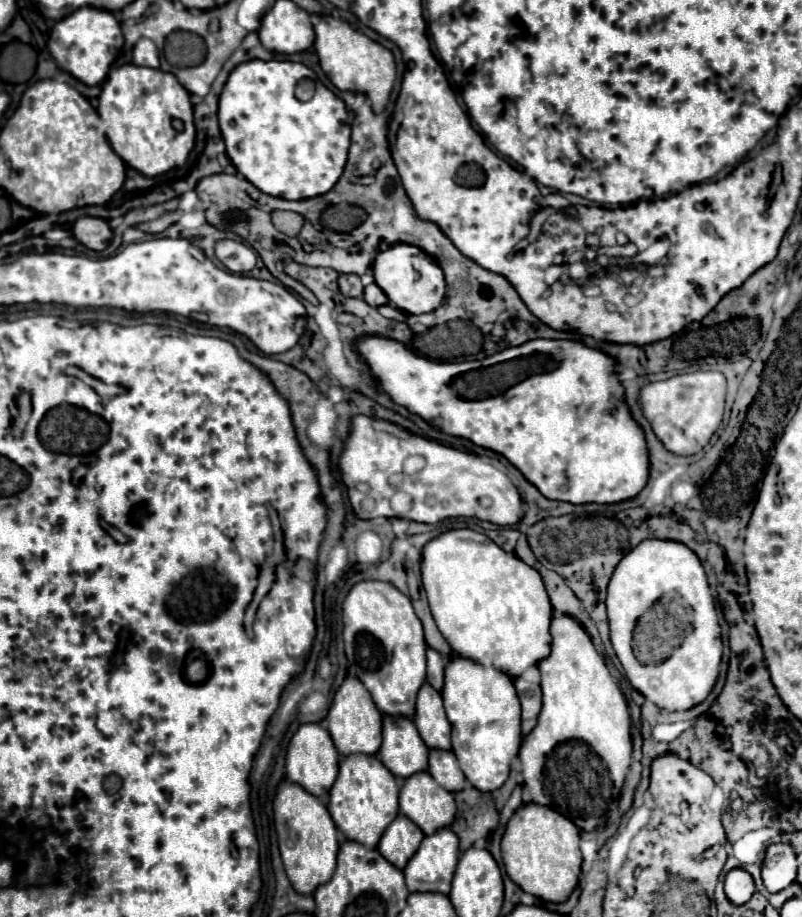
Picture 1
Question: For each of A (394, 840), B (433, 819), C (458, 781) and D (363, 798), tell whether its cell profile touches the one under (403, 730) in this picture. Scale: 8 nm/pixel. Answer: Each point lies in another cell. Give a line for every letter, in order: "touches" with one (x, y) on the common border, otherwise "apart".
A: apart
B: touches (413, 772)
C: touches (427, 759)
D: touches (387, 768)

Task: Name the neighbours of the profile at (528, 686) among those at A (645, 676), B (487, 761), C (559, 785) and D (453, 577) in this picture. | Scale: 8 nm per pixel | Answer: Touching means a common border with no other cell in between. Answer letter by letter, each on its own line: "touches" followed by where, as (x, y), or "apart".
A: apart
B: touches (519, 705)
C: touches (541, 701)
D: touches (525, 670)

